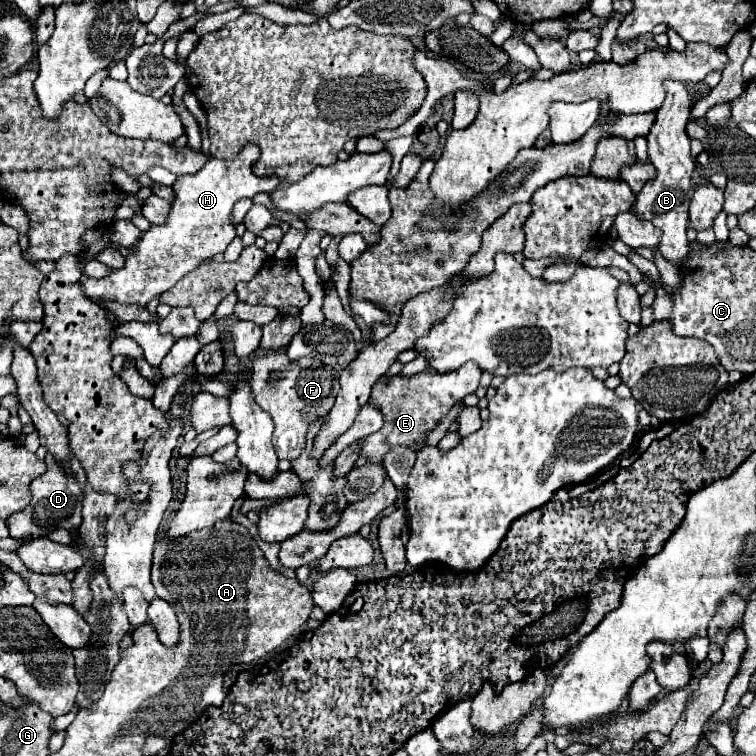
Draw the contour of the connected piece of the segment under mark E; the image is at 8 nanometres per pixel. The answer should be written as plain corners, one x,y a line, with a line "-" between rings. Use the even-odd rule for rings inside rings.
464,364
458,372
446,372
442,376
434,372
420,372
412,378
394,376
390,380
380,380
374,386
370,396
370,404
374,404
384,414
384,426
376,434
362,440
362,454
370,462
382,462
384,454
392,446
408,446
418,450
426,446
426,436
438,426
438,422
446,416
446,412
460,402
464,396
474,394
480,386
480,368
476,364

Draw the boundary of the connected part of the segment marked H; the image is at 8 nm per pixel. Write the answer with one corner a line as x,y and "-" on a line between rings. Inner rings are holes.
246,144
234,160
216,160
216,158
212,158
198,174
180,176
176,180
176,184
172,186
174,192
176,192
176,200
172,202
168,222
164,226
150,226
150,230
142,234
142,240
132,246
134,254
126,258
126,266
122,270
114,270
114,274
106,276
106,278
84,278
82,280
84,294
92,300
106,298
106,300
118,300
120,304
142,304
142,306
146,306
152,298
170,290
186,272
194,270
200,262
210,260
212,256
224,252
226,246
236,236
236,224
232,222
234,204
242,198
252,198
254,194
260,194
260,192
270,194
282,182
276,176
260,178
260,176
254,174
254,164
258,162
258,154
260,154
260,148
256,144

